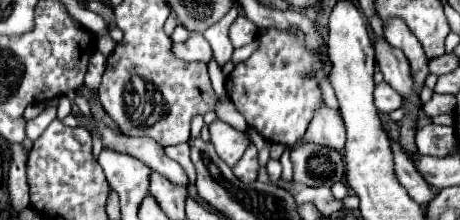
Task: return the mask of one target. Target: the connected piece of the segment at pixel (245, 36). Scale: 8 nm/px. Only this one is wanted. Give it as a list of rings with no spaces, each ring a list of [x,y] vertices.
[[[238,17],[232,27],[230,27],[230,41],[234,47],[242,47],[242,45],[248,45],[256,39],[256,25],[250,23],[248,19],[244,17]]]

